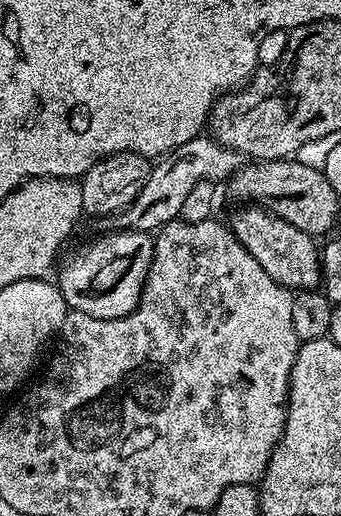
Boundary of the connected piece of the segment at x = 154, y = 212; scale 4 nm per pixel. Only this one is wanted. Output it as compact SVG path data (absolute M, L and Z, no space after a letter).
M200 133L195 138L182 143L174 151L168 151L152 166L149 181L145 181L145 189L141 189L135 200L119 212L118 226L128 231L158 232L168 223L182 216L185 197L189 197L193 185L204 180L230 180L240 166L241 156L238 152L221 145L213 137Z

